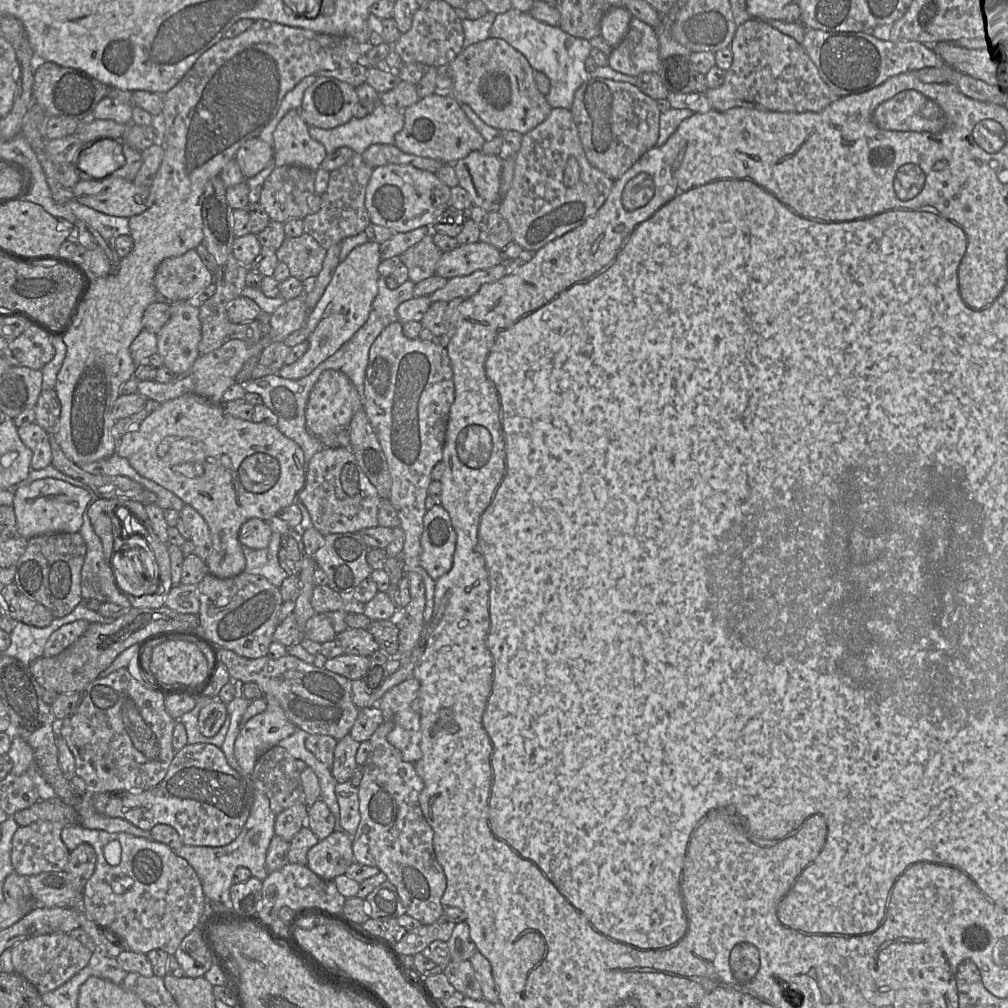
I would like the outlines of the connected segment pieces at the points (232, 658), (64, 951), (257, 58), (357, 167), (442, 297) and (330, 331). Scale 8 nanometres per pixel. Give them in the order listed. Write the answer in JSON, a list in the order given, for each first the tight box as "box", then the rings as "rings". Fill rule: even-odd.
[{"box":[215,646,360,741],"rings":[[[215,646],[220,662],[224,664],[232,681],[257,684],[265,696],[271,696],[278,701],[287,718],[299,729],[309,735],[331,736],[337,741],[349,735],[360,711],[352,701],[350,682],[353,680],[348,680],[325,667],[316,667],[314,664],[306,663],[288,653],[278,659],[269,658],[267,655],[248,659],[228,649]]]},{"box":[11,933,92,995],"rings":[[[68,933],[39,935],[11,947],[14,971],[31,984],[42,995],[65,984],[89,963],[92,952]]]},{"box":[54,20,372,465],"rings":[[[258,20],[235,38],[223,38],[205,51],[185,76],[163,95],[165,154],[150,187],[148,208],[129,218],[133,249],[119,260],[115,272],[93,277],[78,314],[63,337],[67,352],[54,388],[61,403],[55,438],[65,455],[75,464],[84,465],[116,453],[118,439],[113,435],[115,421],[111,417],[111,408],[120,396],[120,386],[134,375],[136,364],[130,345],[143,329],[144,311],[155,301],[154,277],[159,264],[167,258],[196,249],[203,242],[201,204],[208,181],[221,174],[241,146],[259,137],[276,116],[285,95],[302,79],[319,71],[344,69],[361,63],[372,47],[371,43],[361,44],[349,36],[322,34]]]},{"box":[303,153,373,250],"rings":[[[354,153],[351,159],[340,168],[330,172],[329,183],[321,195],[321,208],[317,213],[308,214],[303,219],[304,233],[312,236],[325,250],[341,244],[346,238],[364,232],[370,222],[365,207],[366,187],[373,168],[367,165],[361,154]]]},{"box":[429,257,524,303],"rings":[[[519,257],[505,259],[500,264],[487,270],[478,270],[467,276],[457,276],[447,281],[446,285],[429,297],[431,303],[450,302],[455,298],[468,299],[479,291],[482,285],[495,282],[512,274],[524,264]]]},{"box":[277,241,382,380],"rings":[[[368,241],[355,247],[346,259],[338,264],[322,297],[308,314],[305,323],[308,330],[308,350],[294,363],[284,365],[277,373],[278,376],[298,380],[309,375],[366,323],[378,292],[378,266],[382,261],[379,247],[380,244]]]}]

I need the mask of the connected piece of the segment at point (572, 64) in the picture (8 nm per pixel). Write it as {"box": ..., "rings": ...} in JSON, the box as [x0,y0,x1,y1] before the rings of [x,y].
{"box":[490,7,636,109],"rings":[[[512,7],[504,14],[497,14],[496,19],[490,29],[490,38],[503,39],[514,49],[519,51],[527,59],[534,71],[543,72],[550,80],[550,91],[545,96],[551,108],[571,109],[576,90],[585,82],[594,77],[612,79],[614,81],[623,81],[630,84],[636,84],[636,77],[629,76],[613,70],[610,66],[599,67],[592,73],[587,72],[585,61],[590,55],[592,46],[589,40],[574,37],[564,32],[559,26],[551,26],[533,18],[529,12],[521,12]]]}

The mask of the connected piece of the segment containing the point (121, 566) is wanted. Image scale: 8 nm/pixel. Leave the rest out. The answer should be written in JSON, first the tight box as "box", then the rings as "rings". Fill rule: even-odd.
{"box":[111,537,160,597],"rings":[[[144,537],[143,540],[140,540],[139,538],[137,544],[132,544],[132,545],[137,545],[142,549],[148,550],[148,553],[152,558],[151,561],[153,567],[151,567],[151,570],[149,571],[147,565],[143,566],[138,556],[135,556],[135,559],[130,559],[125,557],[123,555],[123,551],[121,552],[121,549],[119,547],[118,548],[119,553],[116,554],[116,552],[112,552],[112,558],[111,558],[113,565],[116,569],[119,586],[124,594],[127,593],[135,597],[154,594],[157,592],[159,587],[159,574],[160,574],[159,566],[154,556],[154,552],[150,550],[148,547],[146,547]]]}

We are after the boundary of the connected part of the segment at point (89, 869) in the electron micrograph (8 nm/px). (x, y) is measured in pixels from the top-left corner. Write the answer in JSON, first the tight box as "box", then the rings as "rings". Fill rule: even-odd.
{"box":[65,843,96,894],"rings":[[[82,843],[69,854],[65,871],[77,892],[83,894],[84,887],[92,876],[96,865],[96,853],[90,844]]]}

